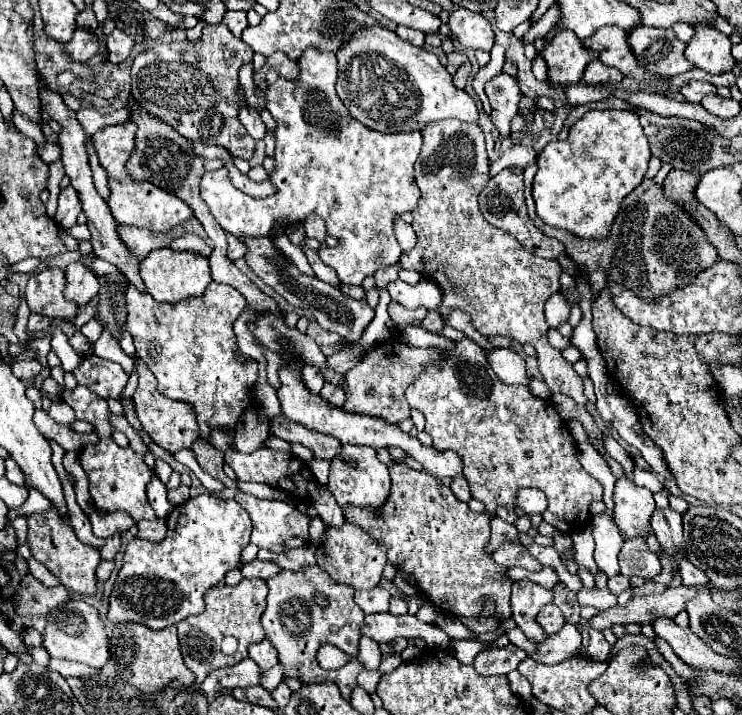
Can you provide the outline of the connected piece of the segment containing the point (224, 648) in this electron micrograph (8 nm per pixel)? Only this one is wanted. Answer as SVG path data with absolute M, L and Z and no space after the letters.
M242 579L238 585L214 585L206 591L206 609L178 623L180 649L186 667L196 675L196 683L202 683L214 669L236 665L248 659L248 647L266 639L260 617L266 607L266 581L264 579Z

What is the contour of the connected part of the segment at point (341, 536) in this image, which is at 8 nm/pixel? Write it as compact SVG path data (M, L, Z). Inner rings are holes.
M344 523L338 529L328 529L326 541L316 549L316 563L324 571L328 571L338 583L352 585L354 589L374 589L382 579L386 557L384 547L372 543L372 539L368 539L368 535L360 531L360 527Z

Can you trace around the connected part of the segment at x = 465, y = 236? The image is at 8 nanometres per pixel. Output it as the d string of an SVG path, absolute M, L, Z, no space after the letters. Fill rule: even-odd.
M456 119L430 123L422 131L424 145L416 161L416 185L420 187L420 201L412 211L412 227L418 235L418 243L412 251L400 257L404 269L414 269L428 281L432 281L442 291L442 303L438 313L448 317L454 309L464 311L470 317L470 323L482 335L504 335L512 337L518 343L530 343L536 349L540 371L552 393L564 393L580 405L588 405L588 399L582 391L582 379L572 369L558 349L548 343L548 321L544 317L544 303L552 293L560 291L560 265L558 261L540 259L520 247L520 243L506 231L492 227L480 213L478 195L490 181L490 159L486 153L484 133L474 123L460 123Z

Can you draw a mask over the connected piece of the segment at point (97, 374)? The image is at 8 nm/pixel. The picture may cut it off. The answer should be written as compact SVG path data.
M98 355L84 357L72 375L80 385L88 387L102 399L118 399L128 383L128 373L118 363L100 359Z

